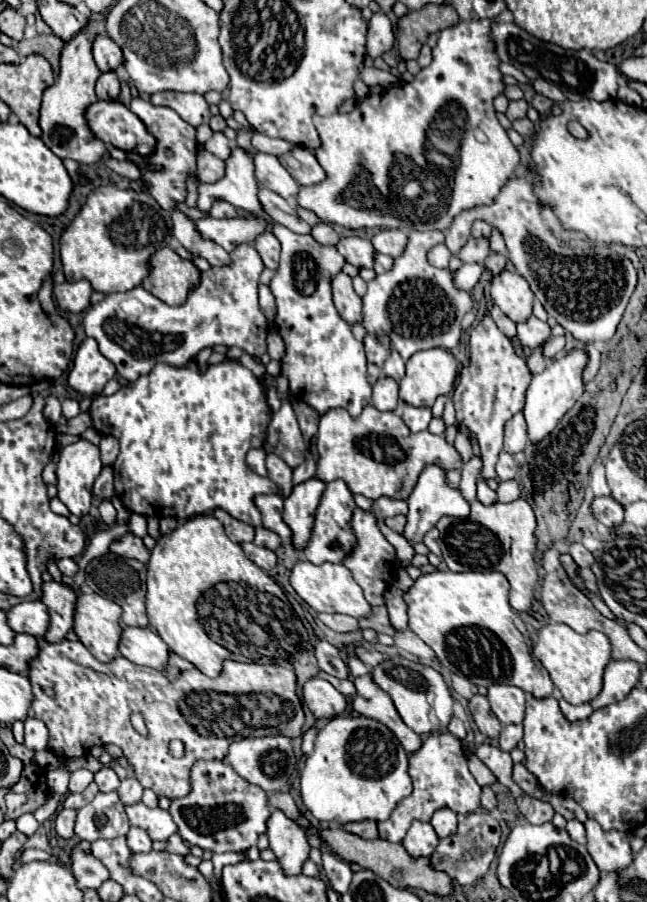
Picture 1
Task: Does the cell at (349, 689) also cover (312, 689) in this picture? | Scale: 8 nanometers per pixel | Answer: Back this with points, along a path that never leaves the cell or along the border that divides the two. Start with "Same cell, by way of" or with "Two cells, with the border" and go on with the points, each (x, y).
Two cells, with the border (317, 676), (324, 678), (325, 680), (328, 680), (339, 692), (341, 692), (341, 694), (344, 694), (346, 697)

